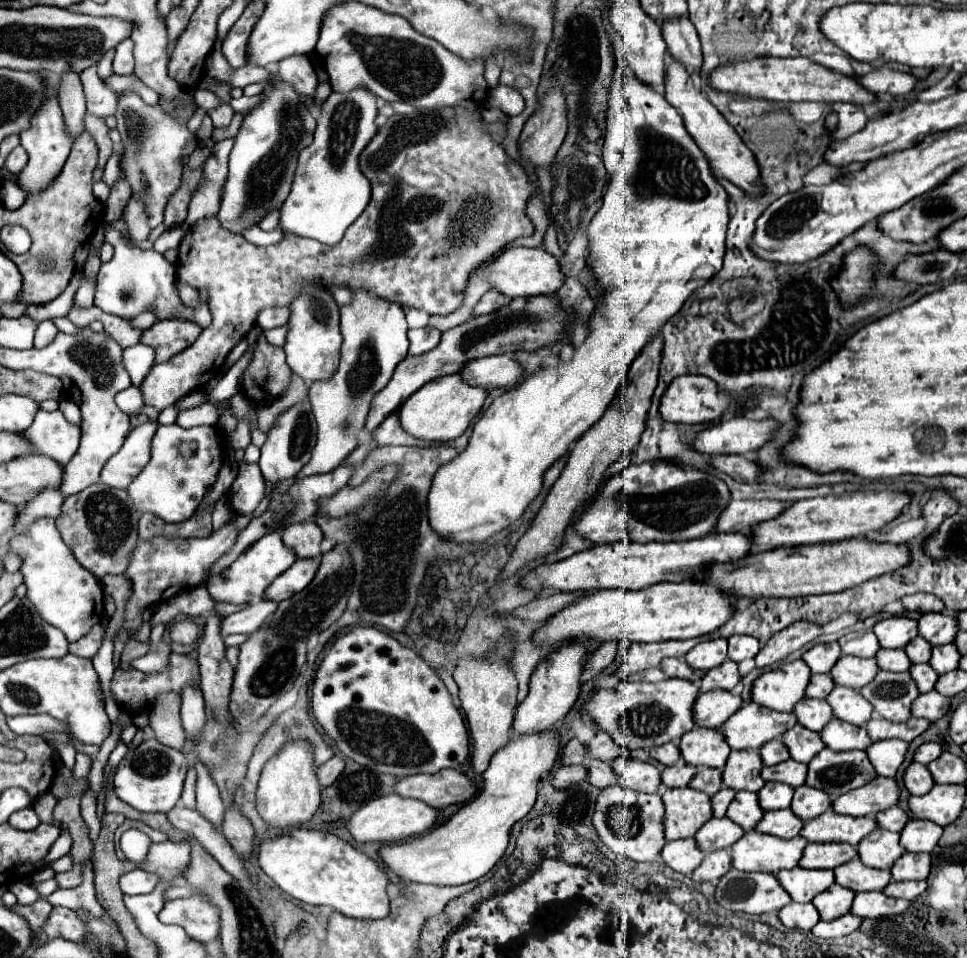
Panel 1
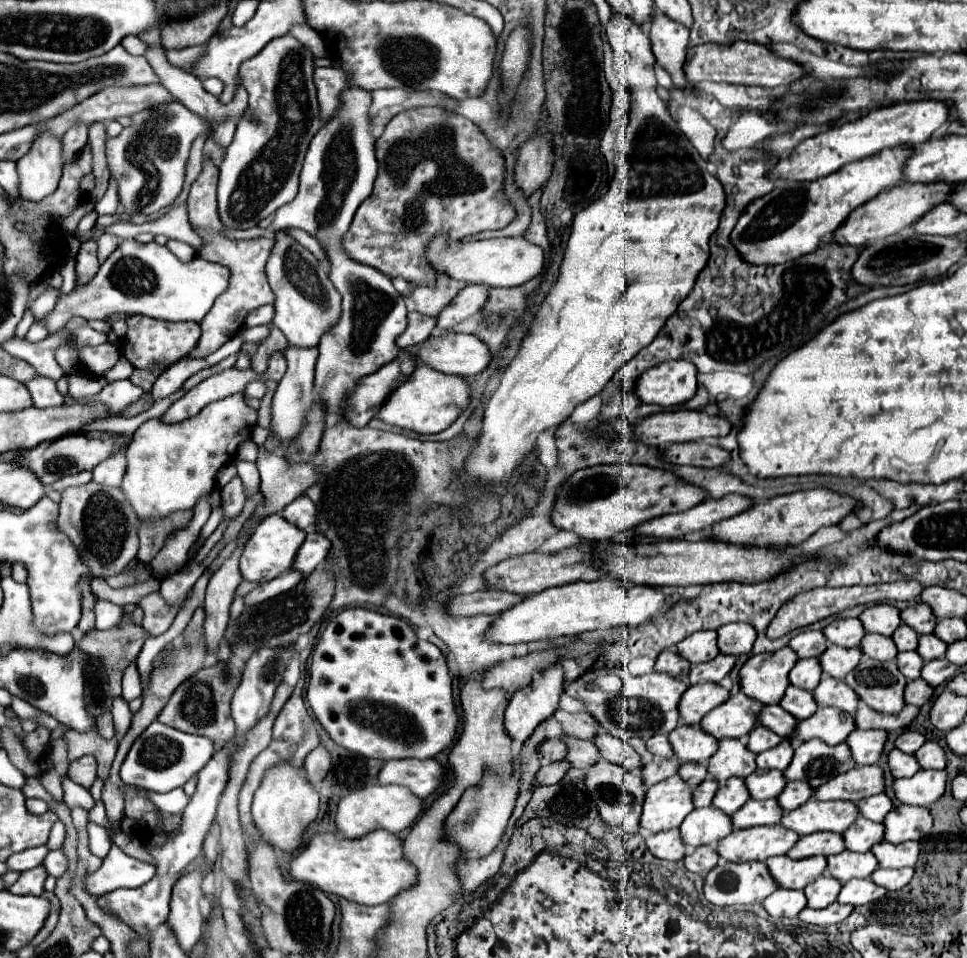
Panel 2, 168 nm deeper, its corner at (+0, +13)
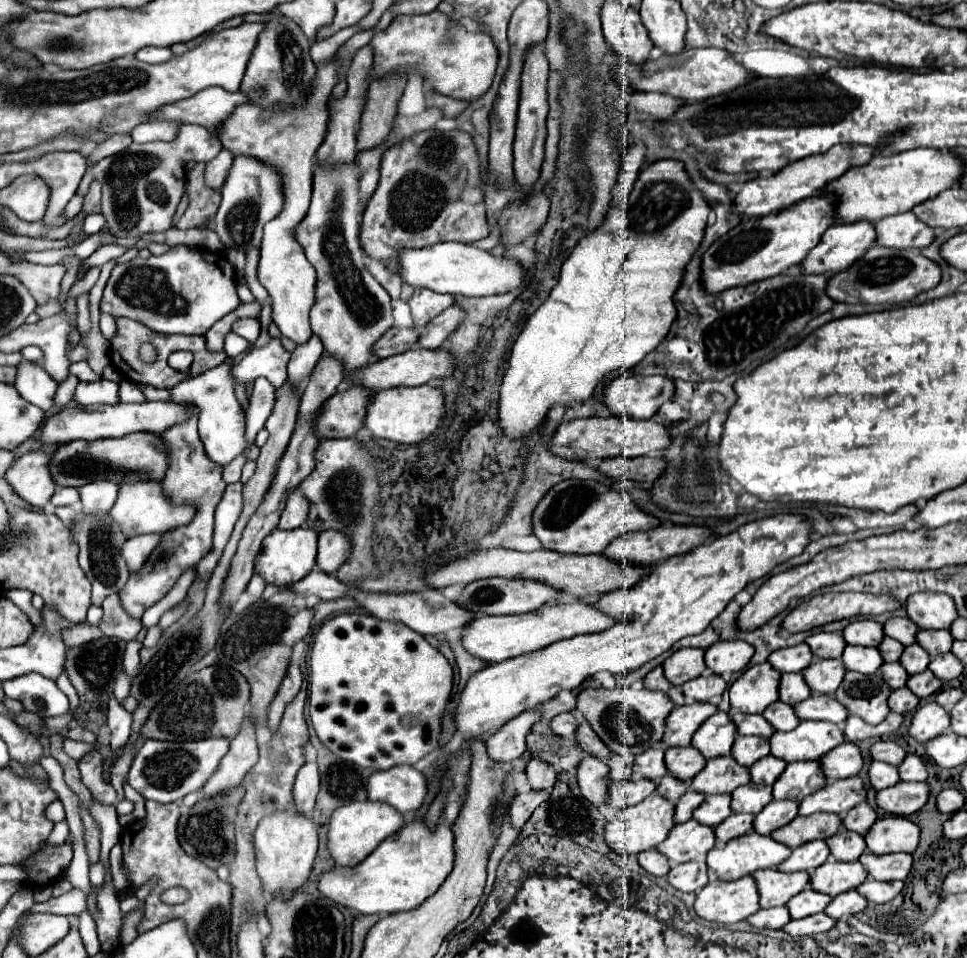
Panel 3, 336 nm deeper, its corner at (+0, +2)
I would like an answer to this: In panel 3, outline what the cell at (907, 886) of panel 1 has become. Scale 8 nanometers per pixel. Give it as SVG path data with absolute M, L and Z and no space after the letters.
M868 878L864 884L858 886L858 892L874 904L884 904L896 898L904 888L904 882L876 882L874 878Z

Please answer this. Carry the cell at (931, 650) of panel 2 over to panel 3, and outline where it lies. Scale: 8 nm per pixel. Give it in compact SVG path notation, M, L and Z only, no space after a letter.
M912 644L912 646L904 648L904 654L902 654L900 662L902 662L902 666L906 668L908 674L918 674L918 672L922 672L922 670L928 668L930 654L922 646Z

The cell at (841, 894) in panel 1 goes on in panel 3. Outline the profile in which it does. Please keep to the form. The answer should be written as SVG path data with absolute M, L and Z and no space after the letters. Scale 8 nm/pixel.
M806 888L804 892L796 894L794 900L790 900L790 904L786 904L786 906L788 906L792 918L806 918L812 914L824 912L826 906L830 904L830 900L832 900L832 896L826 896L826 894L814 892L812 888Z

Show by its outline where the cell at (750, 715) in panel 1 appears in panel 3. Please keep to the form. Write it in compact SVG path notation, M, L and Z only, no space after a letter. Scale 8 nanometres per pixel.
M718 710L692 736L692 746L698 748L704 754L704 758L724 756L730 754L736 734L738 732L734 728L734 722L730 720L730 714Z

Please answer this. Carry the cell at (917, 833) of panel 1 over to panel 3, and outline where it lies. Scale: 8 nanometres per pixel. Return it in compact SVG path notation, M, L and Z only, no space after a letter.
M890 816L880 818L866 834L868 850L874 854L892 854L892 852L914 852L918 848L920 828L904 818L904 816Z

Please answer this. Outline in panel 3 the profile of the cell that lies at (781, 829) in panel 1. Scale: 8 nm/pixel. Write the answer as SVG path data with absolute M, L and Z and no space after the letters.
M734 814L730 818L726 818L722 824L718 824L714 828L716 832L716 840L718 846L730 842L732 838L738 838L746 832L754 832L754 816L746 816L746 814Z

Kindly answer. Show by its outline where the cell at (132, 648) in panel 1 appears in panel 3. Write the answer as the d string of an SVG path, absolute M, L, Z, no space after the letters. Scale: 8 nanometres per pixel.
M84 622L84 624L72 624L72 626L62 634L62 638L64 638L64 644L66 644L68 648L76 648L76 646L88 644L90 640L100 640L100 638L104 638L104 634L102 634L100 628L90 626L88 622Z

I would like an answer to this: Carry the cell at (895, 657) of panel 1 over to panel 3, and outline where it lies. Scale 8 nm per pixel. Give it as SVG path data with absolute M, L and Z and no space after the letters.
M848 646L842 654L842 660L848 670L856 670L862 674L876 674L882 666L882 656L878 648L862 648L862 646Z

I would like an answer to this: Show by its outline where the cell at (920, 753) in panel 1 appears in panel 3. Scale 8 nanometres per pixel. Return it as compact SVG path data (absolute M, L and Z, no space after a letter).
M876 742L870 748L870 756L872 756L872 760L880 760L880 762L898 766L906 758L906 750L896 742Z

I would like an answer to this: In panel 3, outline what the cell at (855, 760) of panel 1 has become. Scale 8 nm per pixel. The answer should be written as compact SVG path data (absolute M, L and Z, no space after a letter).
M802 760L798 764L788 764L782 776L774 782L774 800L796 800L814 794L818 788L826 786L826 776L822 776L822 764Z

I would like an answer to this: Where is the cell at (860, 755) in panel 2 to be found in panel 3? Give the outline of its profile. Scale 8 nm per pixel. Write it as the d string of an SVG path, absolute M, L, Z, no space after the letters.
M844 742L838 748L834 748L832 752L828 752L826 756L822 756L820 764L822 764L826 778L838 780L838 778L858 776L858 772L864 766L864 758L856 744Z

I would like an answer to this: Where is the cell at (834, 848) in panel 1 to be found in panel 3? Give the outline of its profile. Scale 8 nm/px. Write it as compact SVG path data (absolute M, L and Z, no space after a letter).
M812 840L806 842L804 846L798 846L792 850L792 856L788 860L784 860L782 864L778 864L778 870L782 872L798 872L798 870L806 870L806 872L814 872L814 868L822 866L830 856L830 850L826 848L824 840Z

